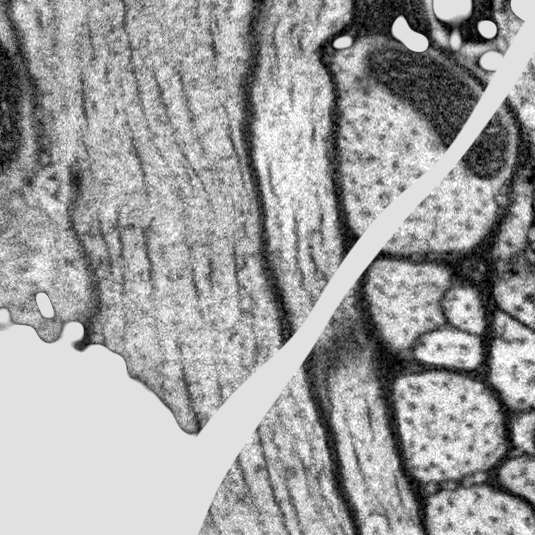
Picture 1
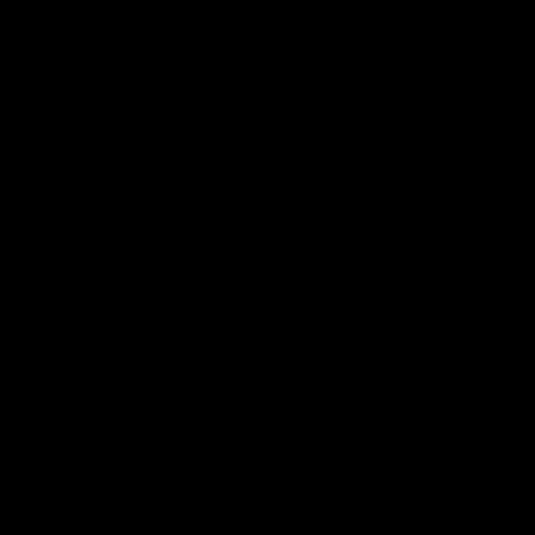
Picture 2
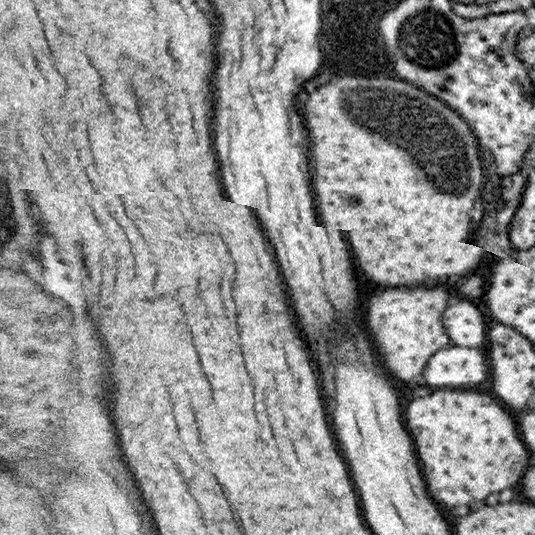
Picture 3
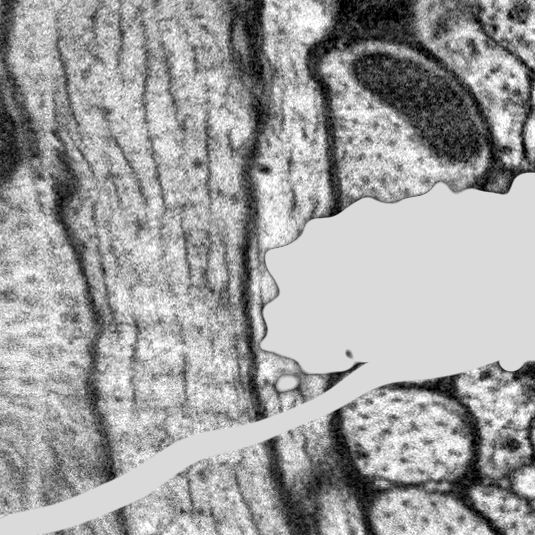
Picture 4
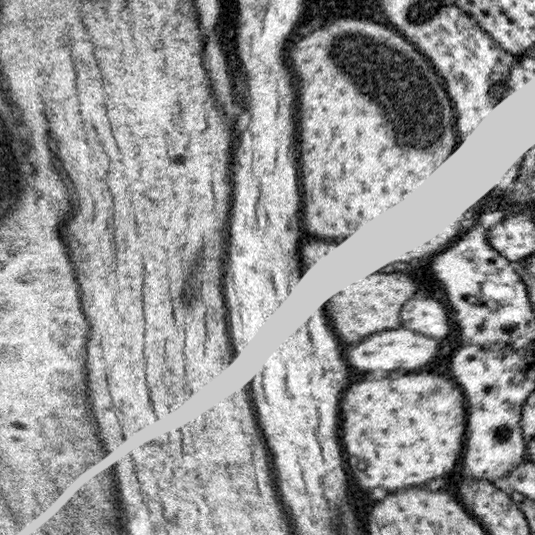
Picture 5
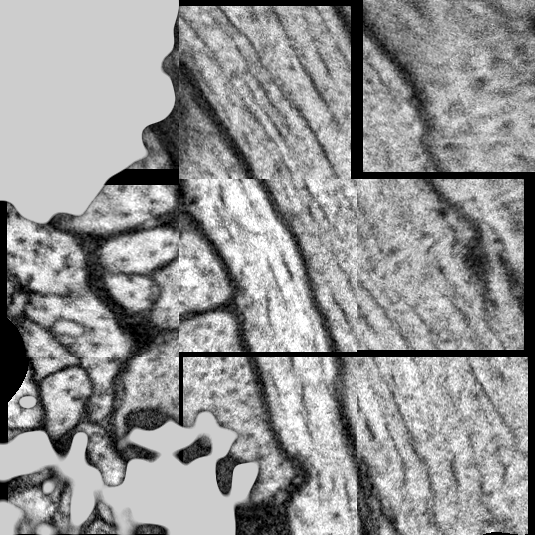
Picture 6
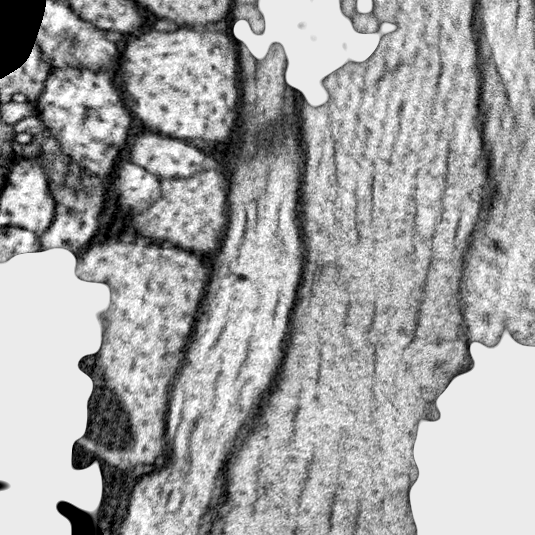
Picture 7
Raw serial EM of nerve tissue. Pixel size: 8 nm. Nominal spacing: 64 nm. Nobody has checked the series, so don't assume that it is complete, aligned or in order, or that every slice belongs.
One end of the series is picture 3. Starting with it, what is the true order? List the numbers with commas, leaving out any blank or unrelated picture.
3, 1, 7, 6, 4, 5

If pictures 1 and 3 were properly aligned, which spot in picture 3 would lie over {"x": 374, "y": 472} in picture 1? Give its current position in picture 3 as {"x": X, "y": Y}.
{"x": 394, "y": 500}

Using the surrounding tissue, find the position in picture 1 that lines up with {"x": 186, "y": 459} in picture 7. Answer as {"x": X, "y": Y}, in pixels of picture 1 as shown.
{"x": 298, "y": 55}

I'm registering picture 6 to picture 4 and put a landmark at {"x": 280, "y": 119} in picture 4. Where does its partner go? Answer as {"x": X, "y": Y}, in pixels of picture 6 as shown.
{"x": 318, "y": 399}

